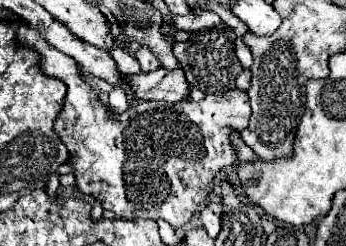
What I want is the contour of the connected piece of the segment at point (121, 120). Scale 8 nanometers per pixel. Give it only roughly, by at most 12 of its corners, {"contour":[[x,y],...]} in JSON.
{"contour":[[20,22],[68,88],[54,132],[78,192],[186,226],[238,160],[246,92],[116,114]]}

